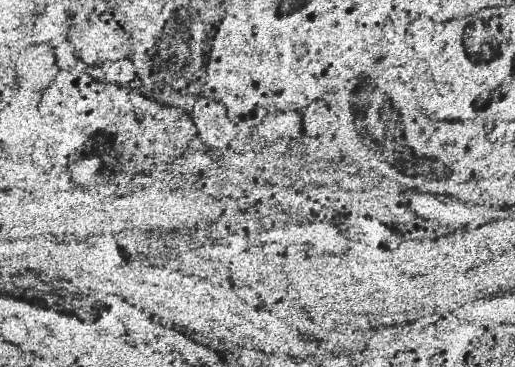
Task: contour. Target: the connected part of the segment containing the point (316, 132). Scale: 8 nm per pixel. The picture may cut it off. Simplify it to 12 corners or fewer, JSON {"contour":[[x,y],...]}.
{"contour":[[310,100],[302,108],[302,130],[326,132],[326,104]]}

